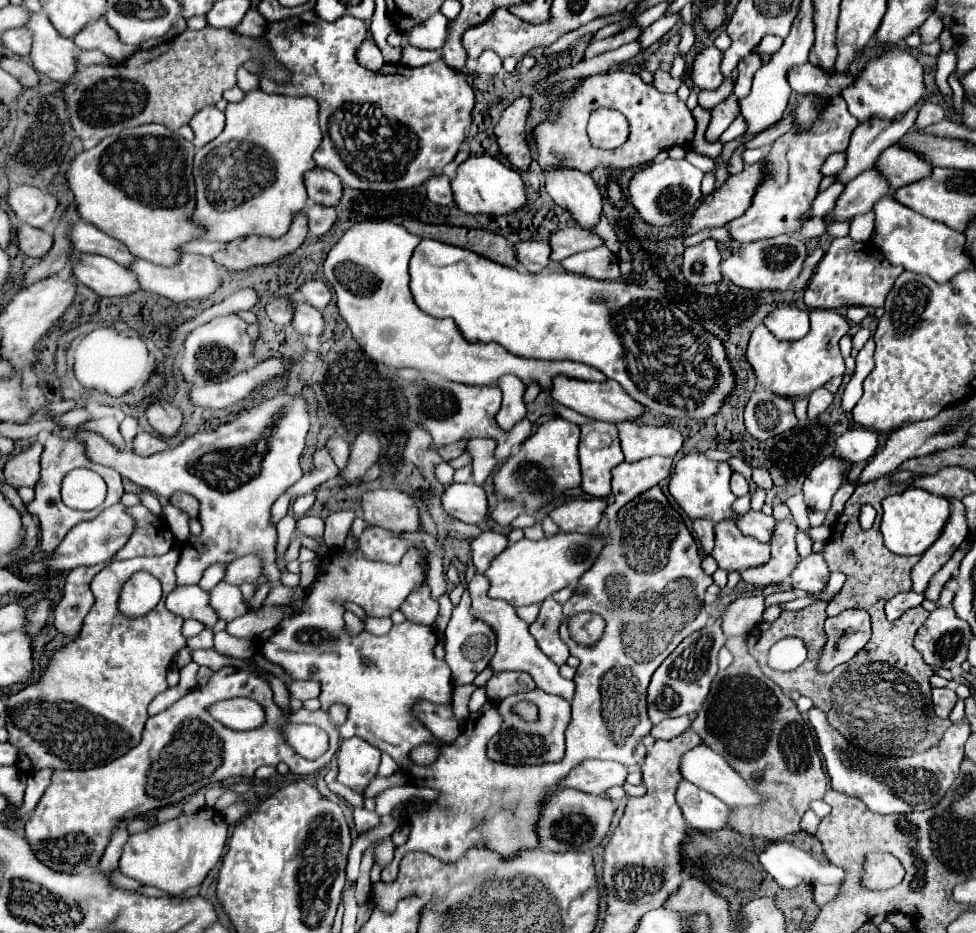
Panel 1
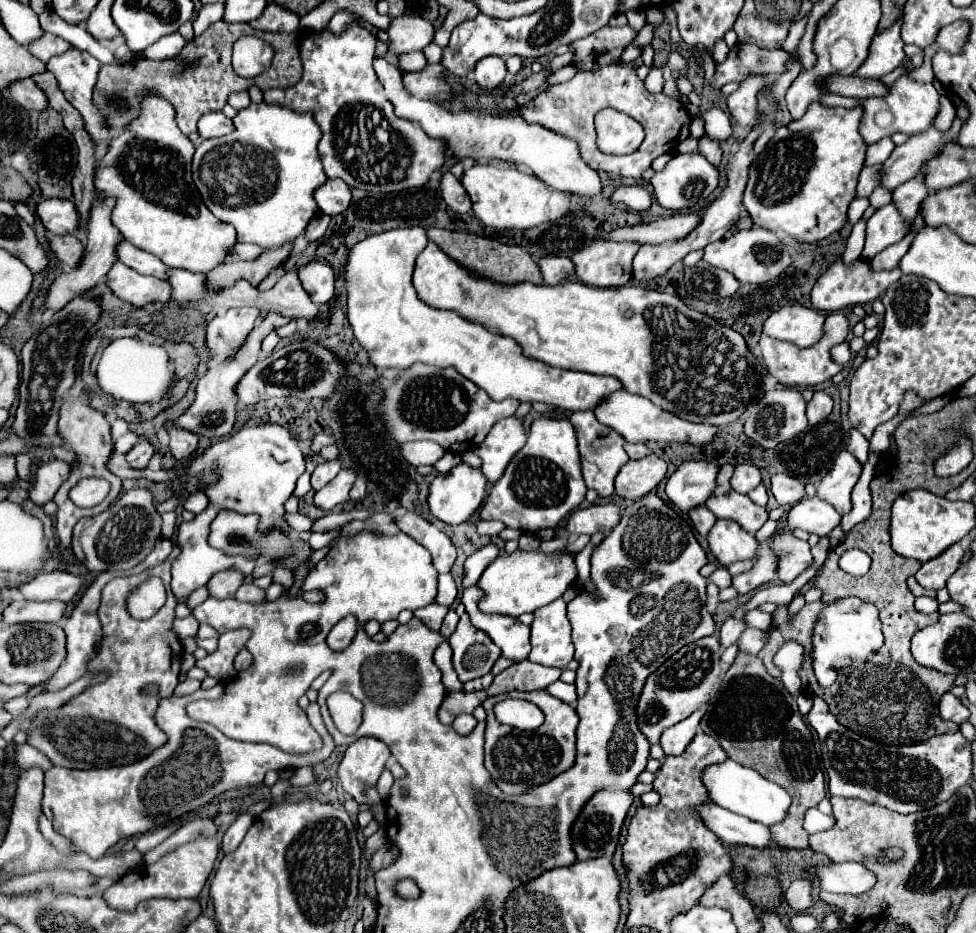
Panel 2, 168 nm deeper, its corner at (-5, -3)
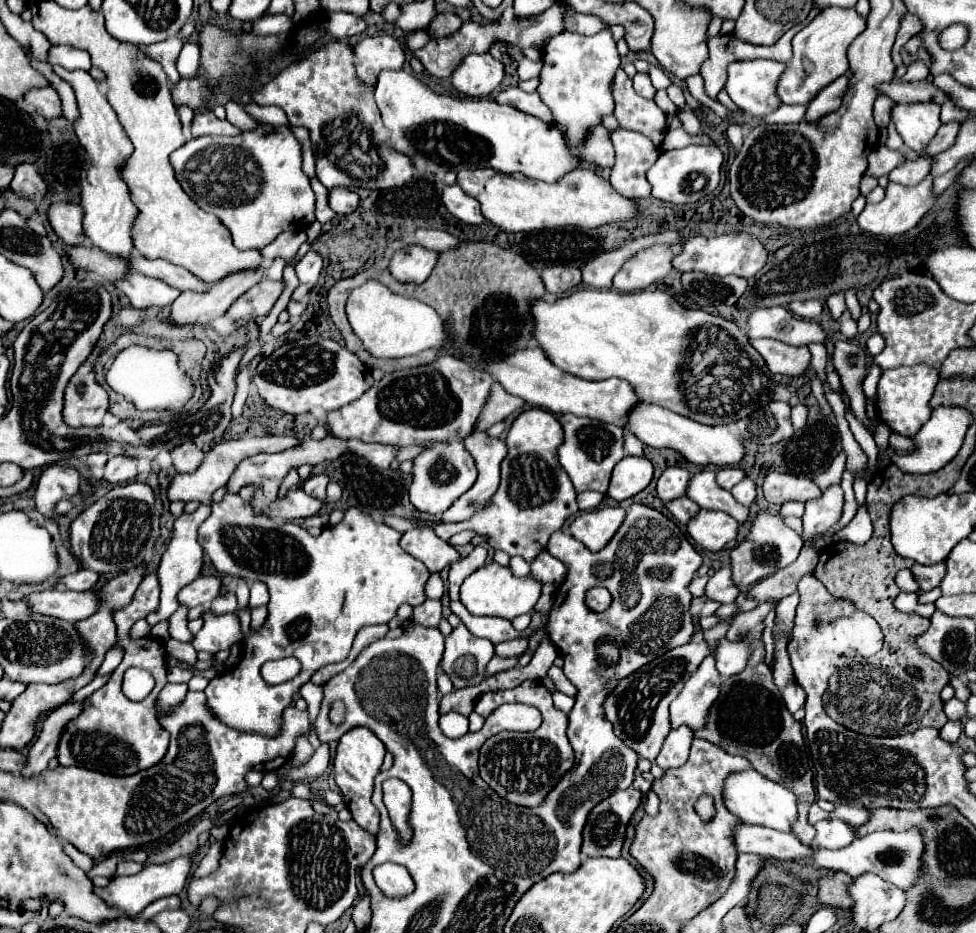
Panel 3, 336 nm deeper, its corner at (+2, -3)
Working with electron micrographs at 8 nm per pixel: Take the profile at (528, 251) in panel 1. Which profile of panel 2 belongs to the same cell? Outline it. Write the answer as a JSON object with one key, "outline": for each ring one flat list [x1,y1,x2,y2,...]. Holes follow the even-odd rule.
{"outline":[[547,255,539,259,539,269,543,275,543,283,555,285,561,283,563,279,573,275,573,263,569,257,559,257,559,255]]}

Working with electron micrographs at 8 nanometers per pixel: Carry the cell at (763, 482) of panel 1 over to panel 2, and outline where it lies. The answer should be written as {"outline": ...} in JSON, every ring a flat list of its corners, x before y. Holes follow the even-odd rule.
{"outline":[[773,475,771,477,771,491,779,505,795,505,801,497,805,497,803,483,789,475]]}

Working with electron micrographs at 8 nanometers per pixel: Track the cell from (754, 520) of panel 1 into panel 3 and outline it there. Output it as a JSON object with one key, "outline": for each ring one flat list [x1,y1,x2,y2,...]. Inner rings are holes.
{"outline":[[704,469,698,471,690,477,688,487,686,487,686,495,696,501,700,507,704,509,714,509,714,511,724,511,728,515,732,515,738,523,744,523,748,519,748,507,740,505,730,491,722,489,716,485,714,481,714,471,712,469]]}

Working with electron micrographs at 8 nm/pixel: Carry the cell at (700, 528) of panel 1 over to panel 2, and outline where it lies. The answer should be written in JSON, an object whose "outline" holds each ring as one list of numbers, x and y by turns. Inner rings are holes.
{"outline":[[695,507,693,511,689,511,689,517,691,517,695,529,699,531,699,535,703,535,703,537,709,535,711,527,713,527,715,521,717,521,717,517,715,517,707,507]]}

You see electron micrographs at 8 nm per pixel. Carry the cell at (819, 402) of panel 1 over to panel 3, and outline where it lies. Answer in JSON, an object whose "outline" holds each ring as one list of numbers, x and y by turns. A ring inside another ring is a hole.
{"outline":[[798,403,796,407,792,407,792,425,796,431,804,429,806,417,808,417,808,409,802,403]]}

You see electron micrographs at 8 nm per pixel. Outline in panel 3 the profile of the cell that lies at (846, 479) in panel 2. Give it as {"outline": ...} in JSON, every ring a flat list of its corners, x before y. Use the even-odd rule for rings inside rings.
{"outline":[[832,485,822,493,822,499,806,501,806,511,802,517,802,539,810,541,814,535,824,533,830,525,834,525,842,515,844,493,842,487]]}

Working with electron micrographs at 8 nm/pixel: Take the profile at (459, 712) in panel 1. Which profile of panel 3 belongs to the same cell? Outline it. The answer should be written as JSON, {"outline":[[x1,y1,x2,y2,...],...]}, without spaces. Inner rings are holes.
{"outline":[[494,655,486,667,486,675,494,675,498,671,504,671,504,669,512,669,516,667,520,657,500,657,500,655]]}

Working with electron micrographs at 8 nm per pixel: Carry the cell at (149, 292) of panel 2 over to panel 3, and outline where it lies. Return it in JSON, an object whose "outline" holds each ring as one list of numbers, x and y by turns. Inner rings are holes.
{"outline":[[130,271,126,279,116,281,116,287,124,291,136,309,146,309,146,307,168,307,174,303,174,299,180,295,178,289,146,277,138,271]]}

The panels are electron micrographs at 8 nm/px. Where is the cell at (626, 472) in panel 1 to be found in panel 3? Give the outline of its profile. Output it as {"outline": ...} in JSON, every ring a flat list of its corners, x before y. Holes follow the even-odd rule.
{"outline":[[624,457,616,463,606,495,614,501,624,501,640,493,652,481,652,463,646,457]]}

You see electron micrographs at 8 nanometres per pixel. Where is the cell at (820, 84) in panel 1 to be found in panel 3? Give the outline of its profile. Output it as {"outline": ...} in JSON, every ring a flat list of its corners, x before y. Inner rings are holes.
{"outline":[[890,81,878,87,880,93,888,95,896,103,938,103,942,105,950,97,934,87,930,81,914,81,914,83,904,83,904,81]]}

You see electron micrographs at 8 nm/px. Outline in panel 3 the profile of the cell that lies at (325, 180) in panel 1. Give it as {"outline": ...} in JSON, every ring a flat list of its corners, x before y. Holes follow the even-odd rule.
{"outline":[[336,187,336,189,330,191,330,199,328,199,328,201,330,201,330,207,332,207,338,215,348,215,348,213,356,211,358,205,360,205,358,193,348,191,348,189,340,189,340,187]]}

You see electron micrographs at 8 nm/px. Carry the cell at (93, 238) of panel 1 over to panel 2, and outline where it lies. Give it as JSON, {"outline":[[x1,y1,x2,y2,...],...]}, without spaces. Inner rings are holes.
{"outline":[[121,241,117,247,117,257,121,263,125,263,127,267,135,269,141,275,153,275,157,279,165,279,165,269,169,269,165,263,161,263,161,259,153,257,151,253,137,249,135,245,131,245,129,241]]}

